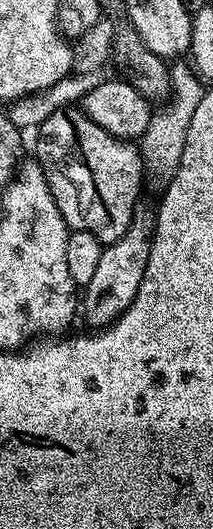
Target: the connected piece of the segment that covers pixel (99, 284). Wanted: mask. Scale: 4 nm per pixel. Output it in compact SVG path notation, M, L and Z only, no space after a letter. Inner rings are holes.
M147 200L137 202L130 228L118 240L105 245L90 284L82 290L82 318L84 314L85 320L92 325L89 327L103 328L115 322L134 300L150 260L152 233L156 231L156 211L157 207L153 203L151 206Z

